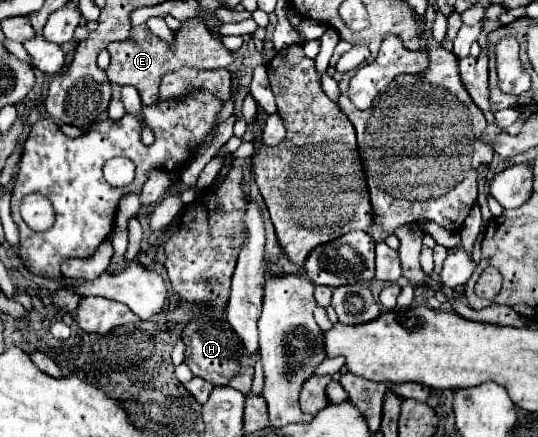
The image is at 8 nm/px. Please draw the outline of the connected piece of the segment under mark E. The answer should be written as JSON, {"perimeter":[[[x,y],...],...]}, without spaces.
{"perimeter":[[[201,18],[185,20],[183,26],[173,34],[175,34],[173,42],[165,42],[151,32],[147,32],[145,36],[137,36],[137,32],[131,32],[127,40],[111,42],[107,46],[111,54],[111,64],[107,68],[109,82],[137,88],[143,104],[151,106],[157,102],[159,84],[165,74],[181,70],[181,68],[199,68],[199,70],[227,68],[234,61],[229,50],[221,42],[213,42],[213,36],[209,34]]]}

